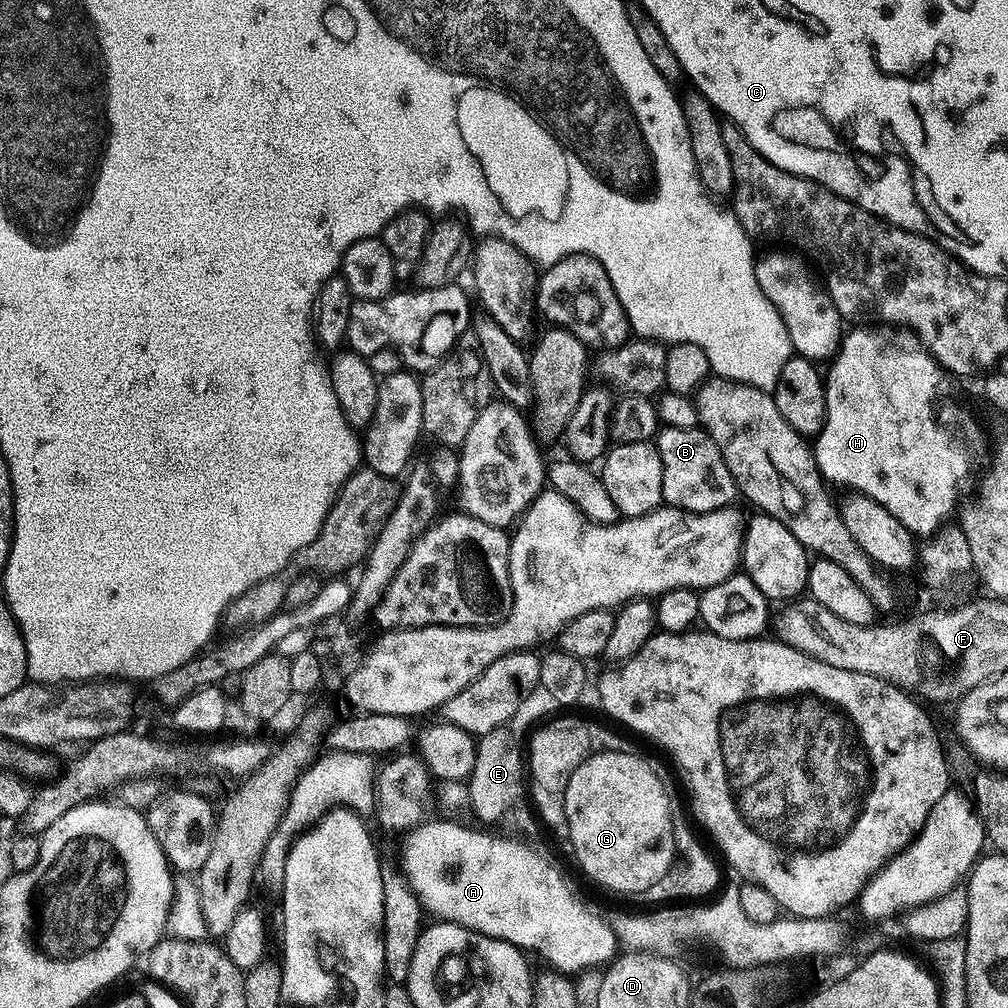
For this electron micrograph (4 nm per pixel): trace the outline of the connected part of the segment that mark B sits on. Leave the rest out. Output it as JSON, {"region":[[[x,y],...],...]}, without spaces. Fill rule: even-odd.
{"region":[[[661,427],[654,440],[662,458],[663,503],[687,512],[713,512],[737,499],[736,479],[730,474],[718,446],[703,428]]]}

